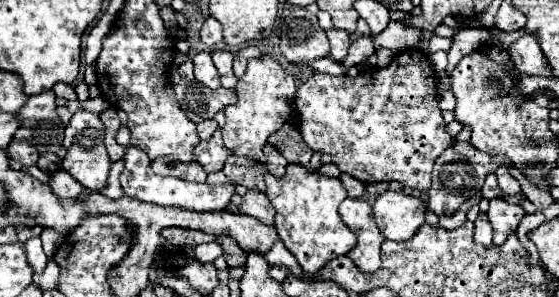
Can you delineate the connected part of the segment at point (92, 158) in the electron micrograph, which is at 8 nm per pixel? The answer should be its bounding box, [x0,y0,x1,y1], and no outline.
[61,129,111,191]

